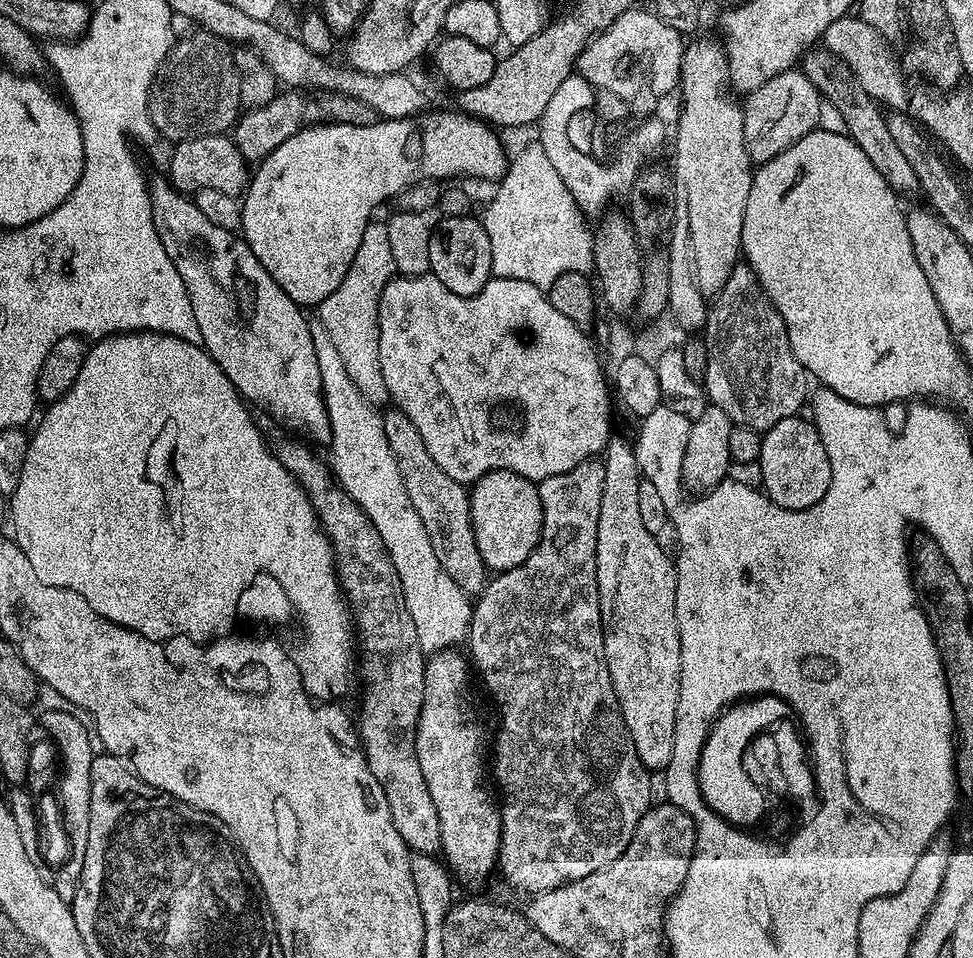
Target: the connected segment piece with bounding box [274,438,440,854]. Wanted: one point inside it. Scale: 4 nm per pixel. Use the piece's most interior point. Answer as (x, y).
(394, 664)

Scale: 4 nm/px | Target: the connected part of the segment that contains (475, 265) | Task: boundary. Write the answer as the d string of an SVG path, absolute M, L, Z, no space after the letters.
M471 215L462 218L443 217L437 223L430 242L430 272L438 278L438 282L442 282L442 286L446 286L446 290L450 290L459 296L473 296L481 292L493 279L492 263L490 262L490 238L486 238L486 230L483 223L479 219L472 220Z

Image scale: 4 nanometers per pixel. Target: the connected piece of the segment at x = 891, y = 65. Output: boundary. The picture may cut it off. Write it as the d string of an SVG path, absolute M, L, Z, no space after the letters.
M849 14L838 18L838 22L830 22L826 26L822 37L823 47L834 53L848 69L853 72L854 78L861 84L862 90L880 106L886 106L892 110L900 110L904 104L905 74L901 68L901 61L897 53L892 53L893 45L874 30L859 15Z

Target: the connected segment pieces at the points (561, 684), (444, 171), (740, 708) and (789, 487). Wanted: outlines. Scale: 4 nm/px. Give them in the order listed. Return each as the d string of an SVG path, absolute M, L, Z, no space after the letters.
M603 459L583 460L574 470L566 470L566 474L554 474L550 478L539 481L540 501L542 502L542 530L540 544L518 566L509 572L493 575L485 583L484 591L472 606L472 622L468 626L466 648L472 651L470 664L480 675L486 691L492 695L496 703L496 712L500 715L500 725L496 728L496 745L490 748L490 772L496 775L495 787L498 789L498 807L500 810L500 859L498 872L501 872L520 892L539 894L546 890L554 890L563 884L574 882L578 878L586 878L586 874L594 874L594 870L608 868L626 850L638 822L648 809L653 807L652 780L649 769L642 766L638 758L638 750L634 750L634 742L630 738L630 730L626 730L626 722L622 718L622 710L618 698L614 694L614 682L610 678L608 659L604 653L604 627L600 613L598 598L598 582L596 581L596 547L598 546L598 510L602 506L602 478L604 477Z
M459 110L430 112L397 120L380 118L366 126L304 126L255 165L242 196L239 231L254 258L262 262L266 274L278 282L295 304L319 306L338 290L342 278L346 278L346 270L350 270L350 262L354 262L354 254L358 254L362 230L373 223L372 211L387 196L399 197L405 188L419 180L448 182L444 180L451 176L473 176L476 180L499 182L504 177L510 156L504 153L504 144L496 137L498 132L493 125L465 116Z
M731 698L727 703L720 704L716 708L715 715L708 720L710 728L708 740L700 744L701 755L699 759L700 776L700 802L708 812L728 816L738 822L750 822L760 814L760 794L756 788L746 780L740 760L736 758L736 736L750 736L752 732L764 728L766 724L772 724L774 720L788 716L788 708L776 700L758 700L752 702L748 698Z
M797 414L774 422L762 435L762 450L758 461L762 470L762 491L778 506L786 510L806 510L814 502L822 502L830 490L832 467L830 458L816 425L811 419Z

